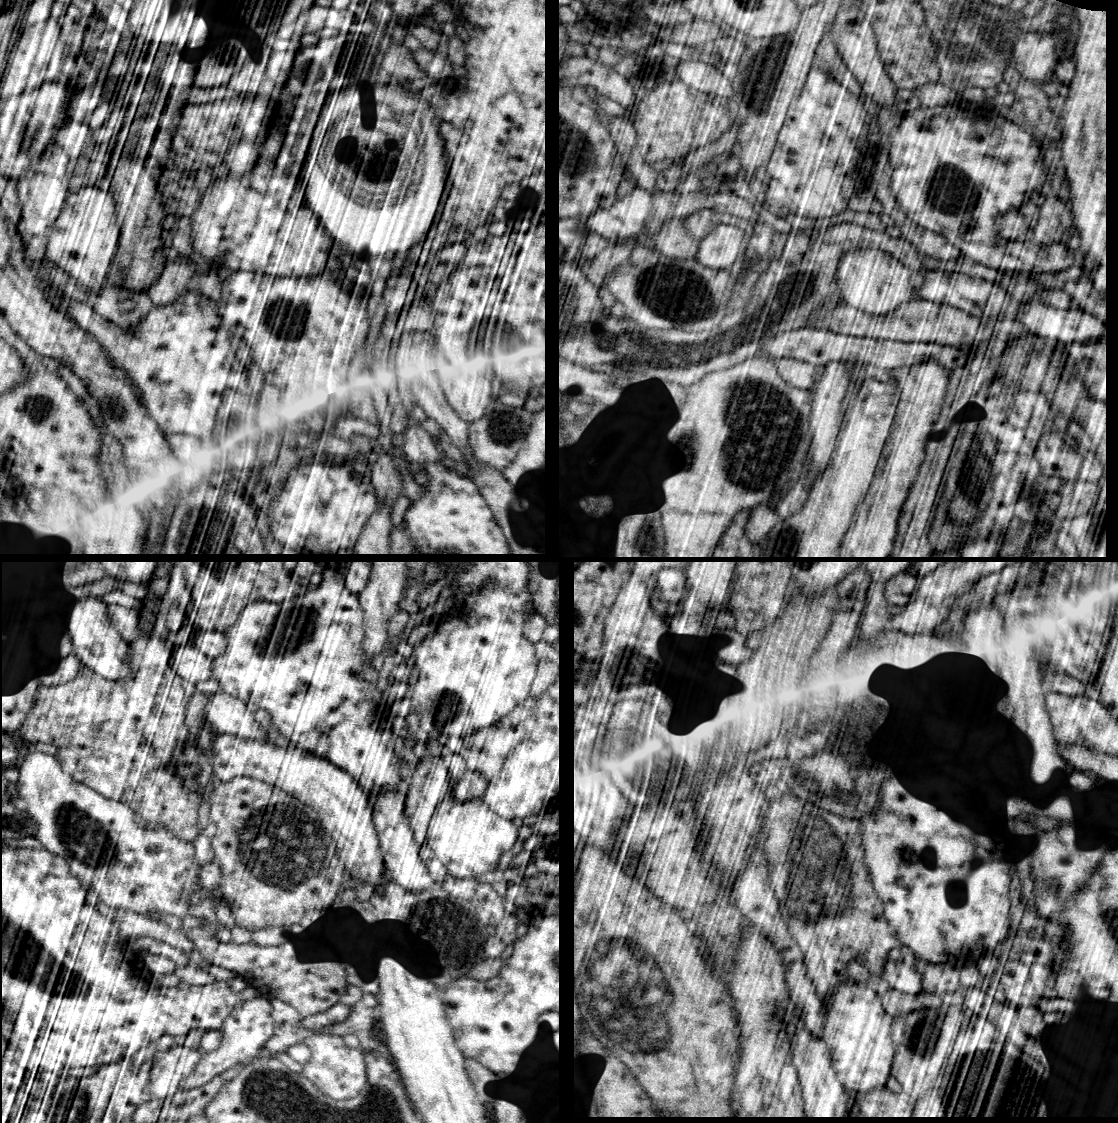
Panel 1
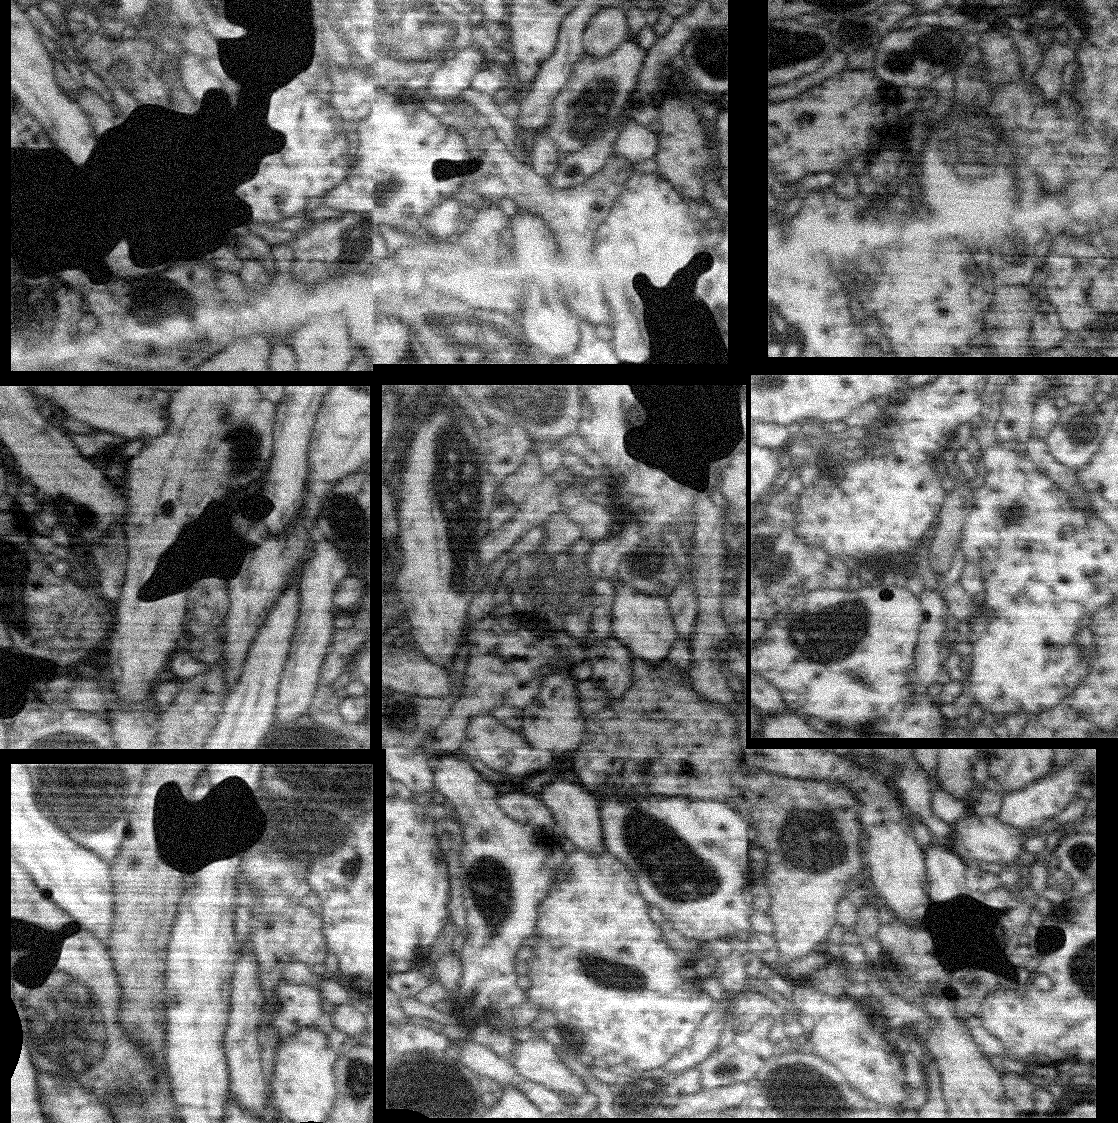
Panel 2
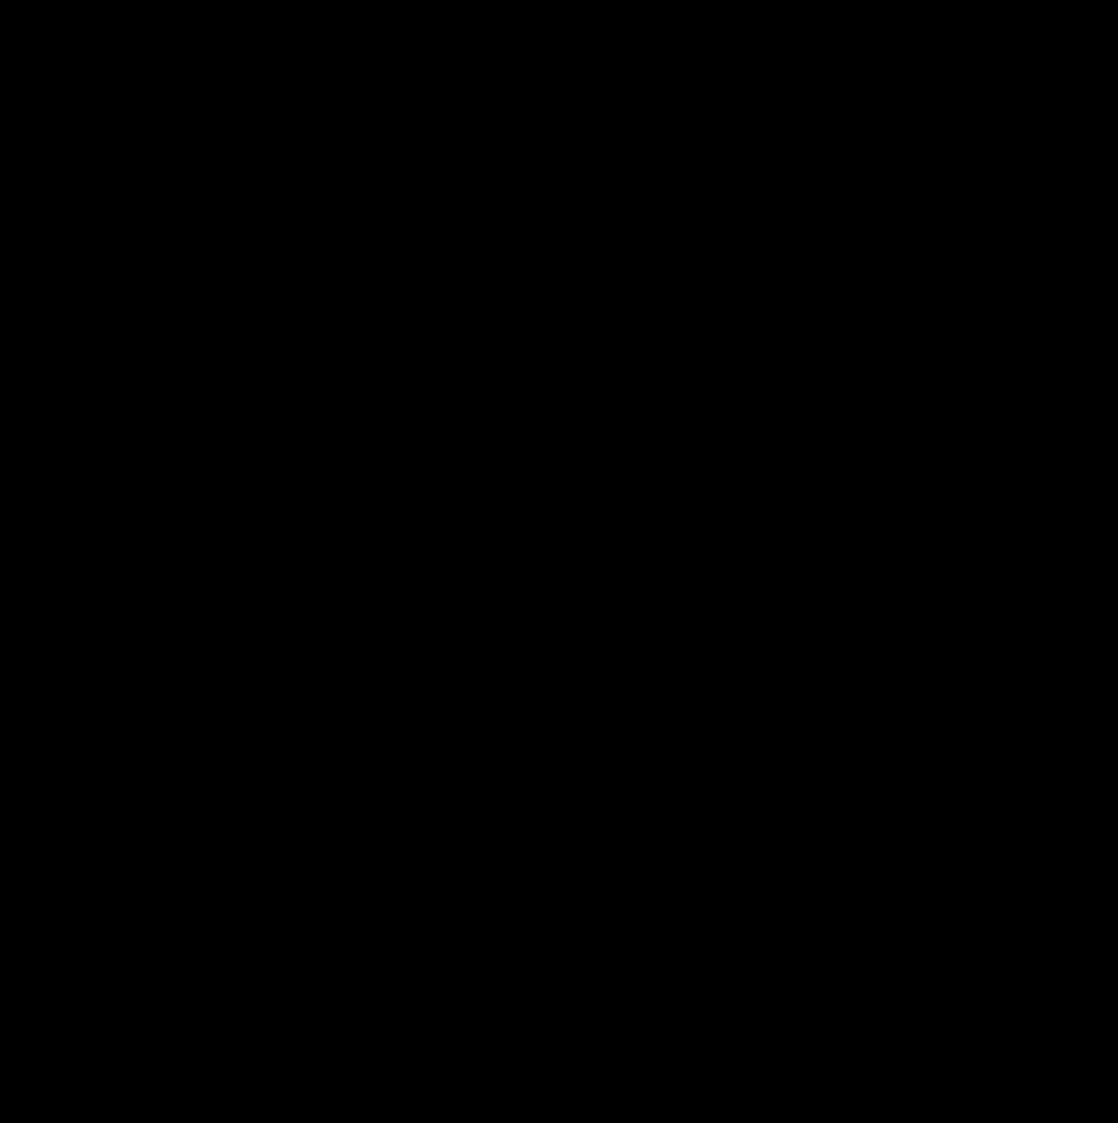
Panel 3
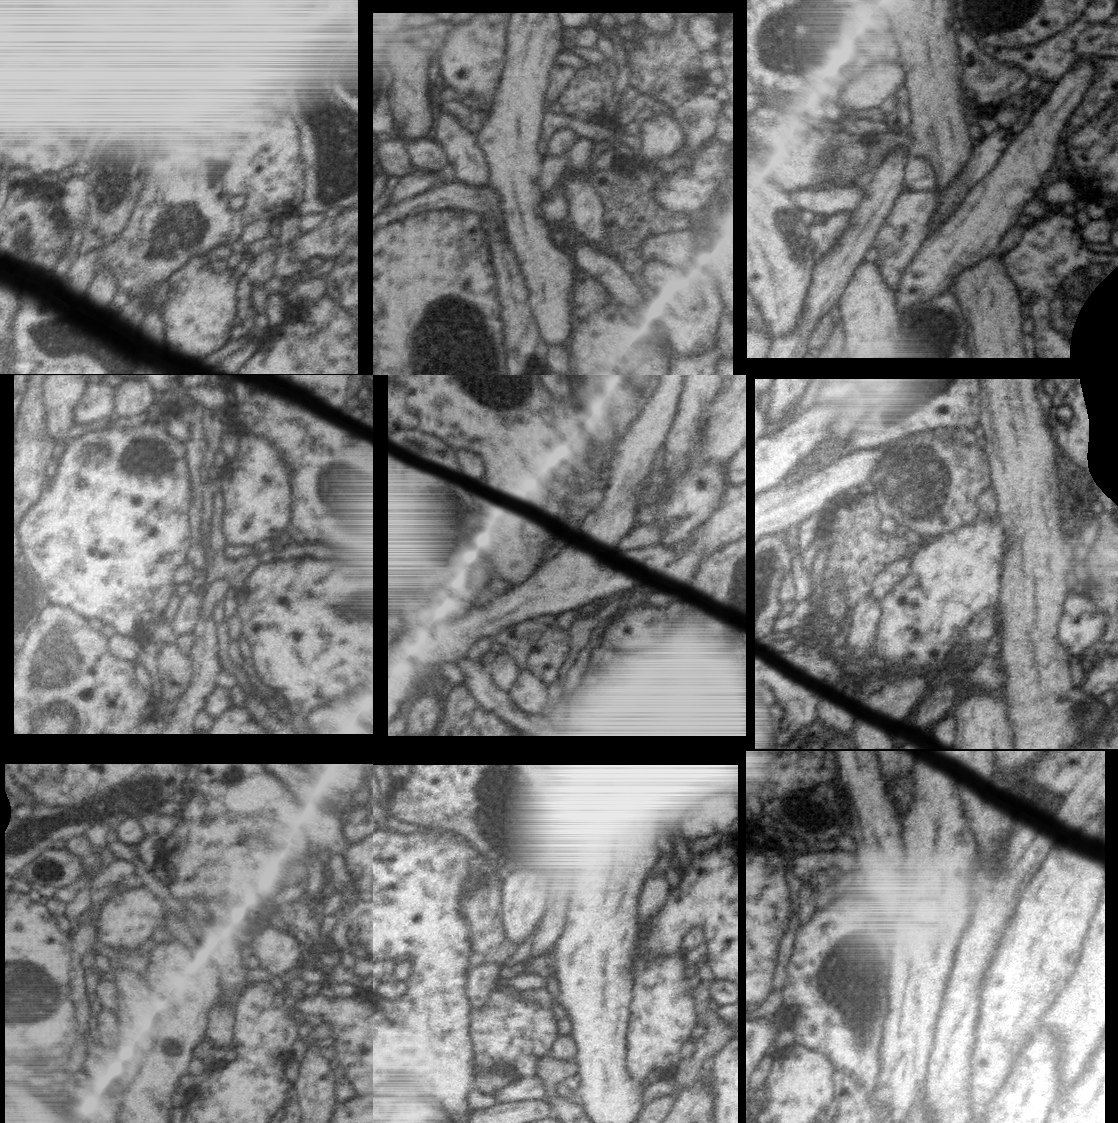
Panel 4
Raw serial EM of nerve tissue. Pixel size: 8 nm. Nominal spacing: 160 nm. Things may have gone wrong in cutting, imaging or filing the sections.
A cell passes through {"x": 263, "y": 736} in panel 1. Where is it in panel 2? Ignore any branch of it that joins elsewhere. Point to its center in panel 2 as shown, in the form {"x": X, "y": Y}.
{"x": 767, "y": 698}

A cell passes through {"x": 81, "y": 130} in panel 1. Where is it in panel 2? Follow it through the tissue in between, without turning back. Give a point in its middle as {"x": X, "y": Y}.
{"x": 636, "y": 143}

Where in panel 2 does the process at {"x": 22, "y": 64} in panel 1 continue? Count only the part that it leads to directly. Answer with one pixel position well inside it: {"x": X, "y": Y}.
{"x": 609, "y": 27}

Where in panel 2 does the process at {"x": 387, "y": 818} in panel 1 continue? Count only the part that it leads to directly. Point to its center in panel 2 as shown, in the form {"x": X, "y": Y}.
{"x": 947, "y": 871}

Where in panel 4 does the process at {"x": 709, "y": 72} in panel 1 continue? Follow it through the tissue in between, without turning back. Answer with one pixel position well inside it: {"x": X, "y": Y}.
{"x": 866, "y": 92}

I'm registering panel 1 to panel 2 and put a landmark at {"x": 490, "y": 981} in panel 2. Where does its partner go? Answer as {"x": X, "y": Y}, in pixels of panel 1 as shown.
{"x": 1053, "y": 976}

